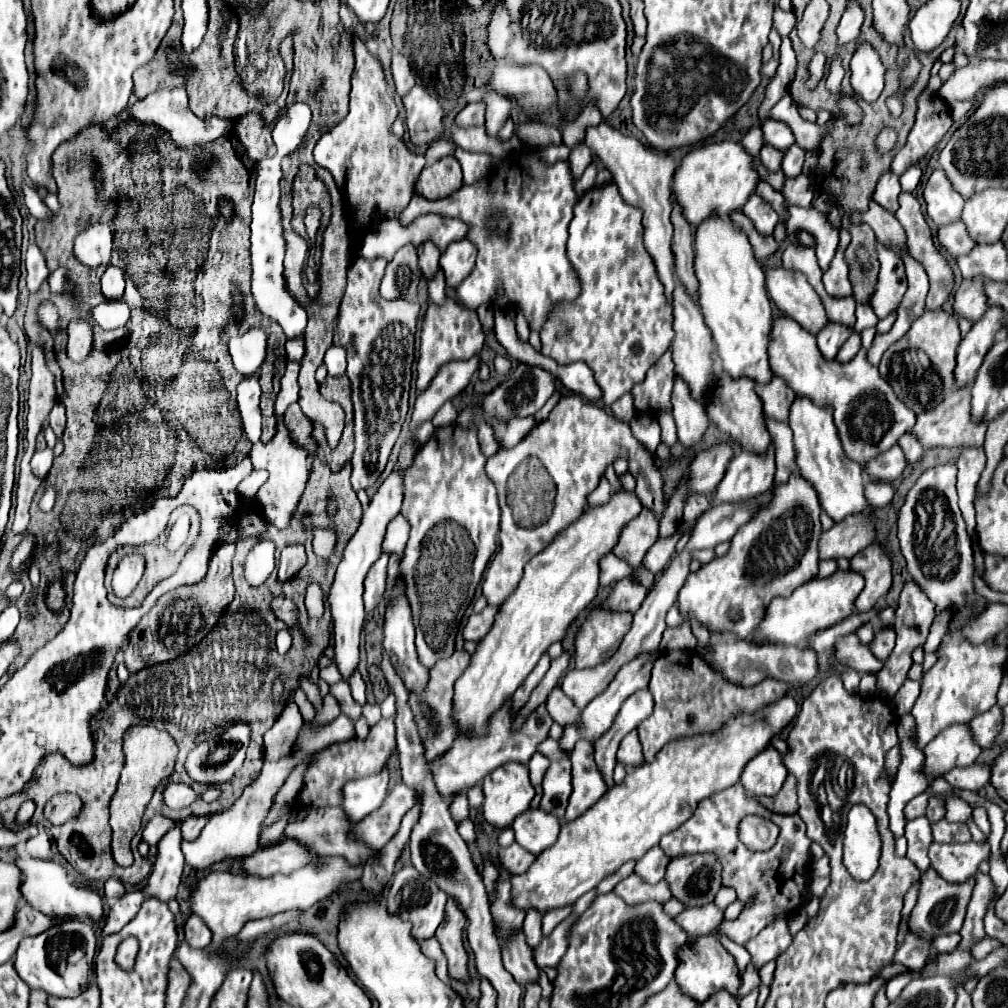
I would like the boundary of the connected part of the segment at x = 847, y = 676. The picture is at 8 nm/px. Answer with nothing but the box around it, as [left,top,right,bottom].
[842,670,860,692]

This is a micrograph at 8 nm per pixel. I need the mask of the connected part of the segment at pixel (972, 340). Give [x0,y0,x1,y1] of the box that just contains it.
[954,308,1002,388]

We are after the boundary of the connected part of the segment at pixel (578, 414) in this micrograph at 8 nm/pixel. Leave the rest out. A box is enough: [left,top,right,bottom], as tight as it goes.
[482,394,664,606]

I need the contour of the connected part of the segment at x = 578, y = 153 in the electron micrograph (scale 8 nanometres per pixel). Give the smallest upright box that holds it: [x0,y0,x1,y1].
[570,144,592,180]

